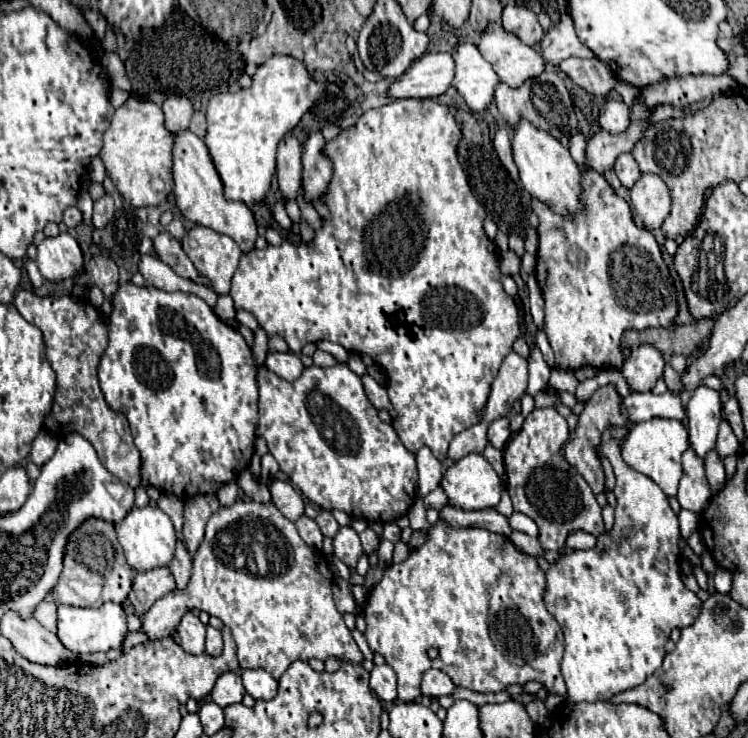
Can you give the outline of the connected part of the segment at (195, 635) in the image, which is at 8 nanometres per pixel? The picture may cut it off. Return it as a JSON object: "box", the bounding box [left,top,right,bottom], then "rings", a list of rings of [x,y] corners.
{"box":[178,613,206,655],"rings":[[[186,613],[182,617],[182,621],[178,625],[178,635],[180,635],[180,647],[186,653],[192,653],[192,655],[202,655],[204,653],[206,627],[196,617],[196,613]]]}

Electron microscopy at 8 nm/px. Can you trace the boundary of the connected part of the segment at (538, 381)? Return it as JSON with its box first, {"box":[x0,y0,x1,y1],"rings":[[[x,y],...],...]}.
{"box":[526,343,550,395],"rings":[[[532,343],[532,353],[528,359],[528,373],[530,373],[530,381],[528,381],[528,389],[526,393],[536,395],[540,389],[544,389],[550,381],[550,365],[544,361],[540,349],[536,343]]]}

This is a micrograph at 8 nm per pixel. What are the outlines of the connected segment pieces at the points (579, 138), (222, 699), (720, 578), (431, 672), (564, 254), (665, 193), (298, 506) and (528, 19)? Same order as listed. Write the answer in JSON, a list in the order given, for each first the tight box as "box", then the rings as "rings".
[{"box":[568,131,586,165],"rings":[[[574,131],[574,133],[570,135],[570,139],[568,139],[568,149],[570,149],[572,159],[574,159],[578,165],[582,165],[582,161],[584,161],[582,153],[584,153],[584,149],[586,149],[586,139],[584,139],[584,135],[582,135],[580,131]]]},{"box":[212,671,246,707],"rings":[[[228,671],[224,675],[220,675],[220,679],[216,681],[214,689],[212,689],[212,701],[218,703],[220,707],[226,707],[226,705],[234,705],[234,703],[240,703],[242,697],[244,697],[246,689],[242,685],[242,679],[240,675]]]},{"box":[714,569,732,593],"rings":[[[716,569],[714,587],[718,593],[728,593],[732,589],[732,571],[730,569]]]},{"box":[422,669,454,699],"rings":[[[428,669],[422,677],[422,695],[430,699],[438,699],[444,695],[452,695],[454,683],[446,677],[446,673],[438,669]]]},{"box":[532,171,678,371],"rings":[[[586,171],[582,177],[580,205],[582,209],[574,215],[558,215],[542,201],[532,199],[532,211],[540,219],[536,281],[544,295],[544,333],[548,335],[556,367],[560,369],[576,371],[586,365],[594,369],[622,369],[626,361],[620,345],[622,333],[628,329],[642,331],[670,325],[678,311],[676,289],[654,235],[634,225],[628,203],[610,189],[604,175]]]},{"box":[630,173,670,227],"rings":[[[644,173],[630,189],[630,197],[636,209],[636,221],[644,227],[660,227],[670,215],[670,189],[654,173]]]},{"box":[270,479,304,521],"rings":[[[274,479],[270,483],[270,493],[272,493],[272,501],[278,507],[278,511],[290,521],[296,521],[300,515],[304,515],[302,495],[288,481]]]},{"box":[502,5,544,47],"rings":[[[506,5],[502,13],[502,25],[504,29],[510,29],[510,33],[518,33],[526,45],[534,47],[542,41],[544,29],[538,23],[538,17],[534,11],[526,7],[516,7],[516,5]]]}]

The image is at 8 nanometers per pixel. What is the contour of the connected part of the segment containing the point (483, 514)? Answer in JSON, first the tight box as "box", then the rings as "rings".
{"box":[442,507,512,535],"rings":[[[454,507],[442,509],[442,519],[450,521],[452,525],[474,525],[484,527],[488,531],[500,533],[500,535],[512,535],[512,527],[504,515],[500,515],[496,509],[482,509],[482,511],[458,511]]]}

